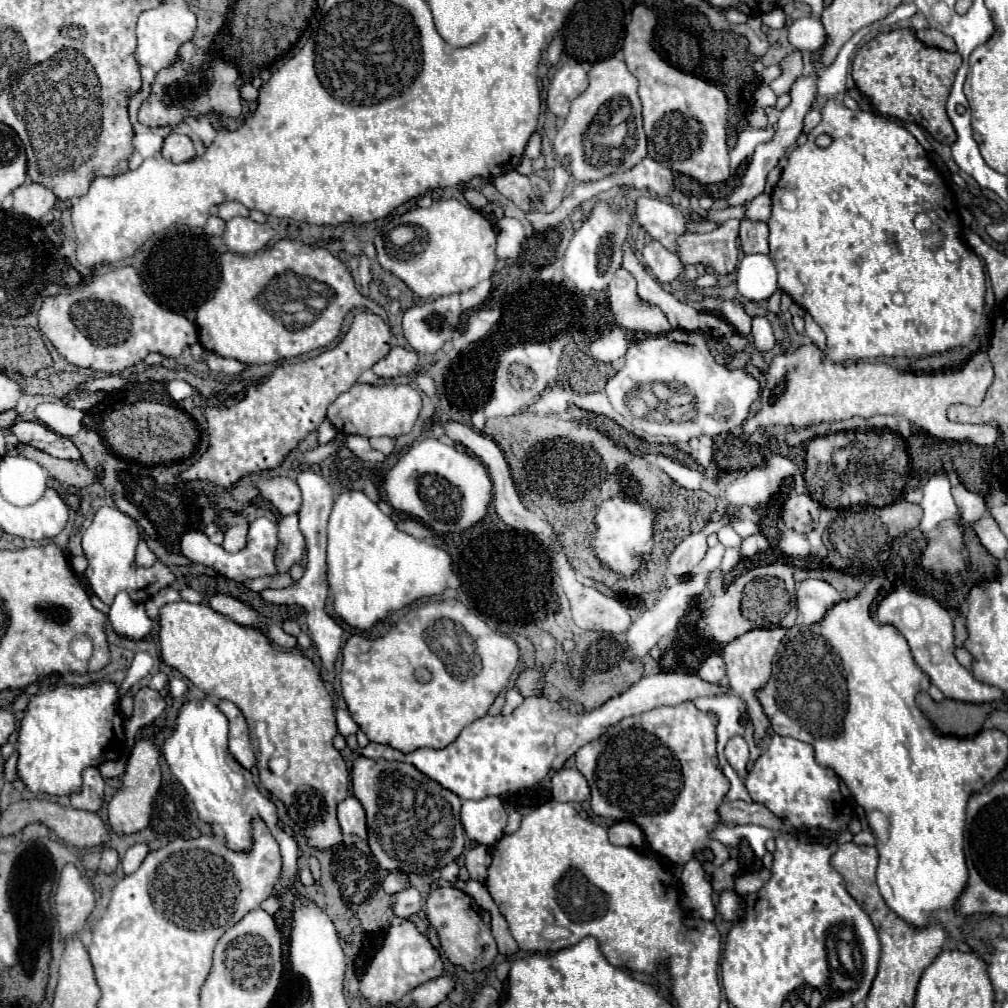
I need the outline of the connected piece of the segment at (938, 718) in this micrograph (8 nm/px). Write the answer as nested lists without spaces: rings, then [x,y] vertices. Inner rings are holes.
[[[927,692],[917,694],[917,704],[941,734],[953,734],[961,738],[969,734],[977,734],[987,714],[993,710],[993,704],[989,702],[971,704],[951,698],[935,702]]]

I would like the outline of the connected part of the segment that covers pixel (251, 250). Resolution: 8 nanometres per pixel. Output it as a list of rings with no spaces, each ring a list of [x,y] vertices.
[[[233,218],[227,222],[223,240],[229,252],[235,254],[255,254],[263,250],[269,240],[273,240],[275,230],[263,222],[253,222],[249,218]]]

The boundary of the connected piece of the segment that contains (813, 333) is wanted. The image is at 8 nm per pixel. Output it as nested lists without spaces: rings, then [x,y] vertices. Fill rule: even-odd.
[[[805,312],[805,334],[807,334],[821,350],[825,350],[825,332],[821,330],[821,326],[815,322],[815,318],[813,318],[809,312]]]

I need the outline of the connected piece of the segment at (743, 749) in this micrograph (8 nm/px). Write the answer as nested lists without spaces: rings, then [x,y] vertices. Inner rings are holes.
[[[733,736],[725,746],[725,758],[733,766],[733,770],[745,780],[747,776],[747,762],[749,762],[749,748],[743,736]]]

